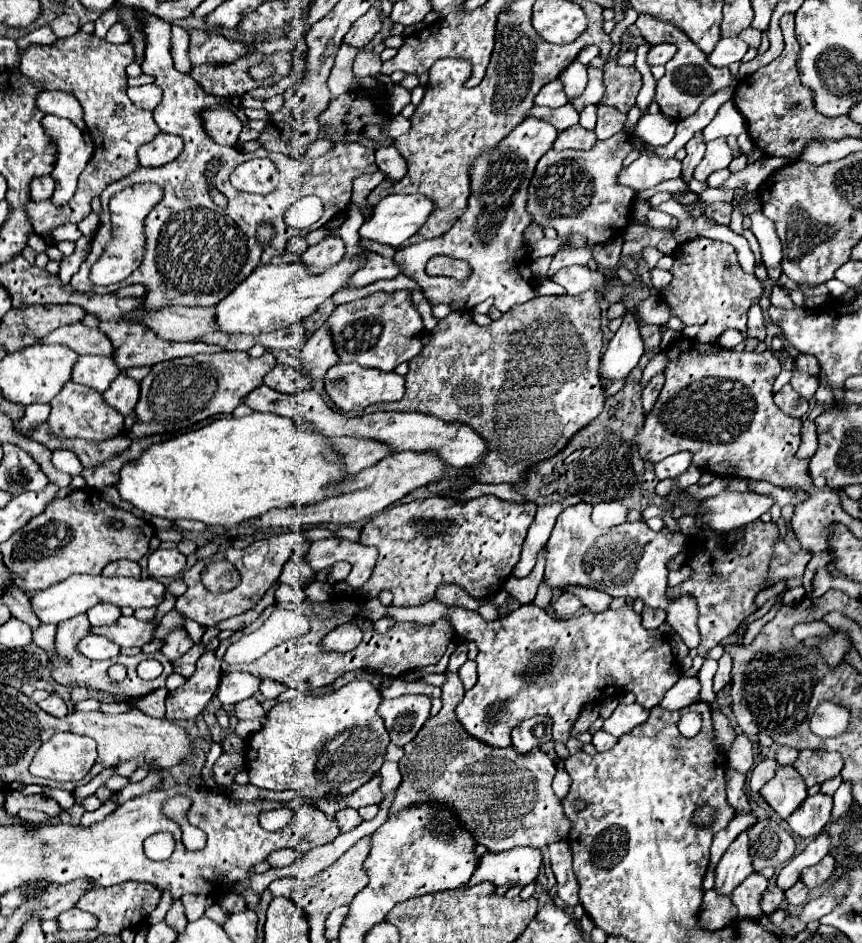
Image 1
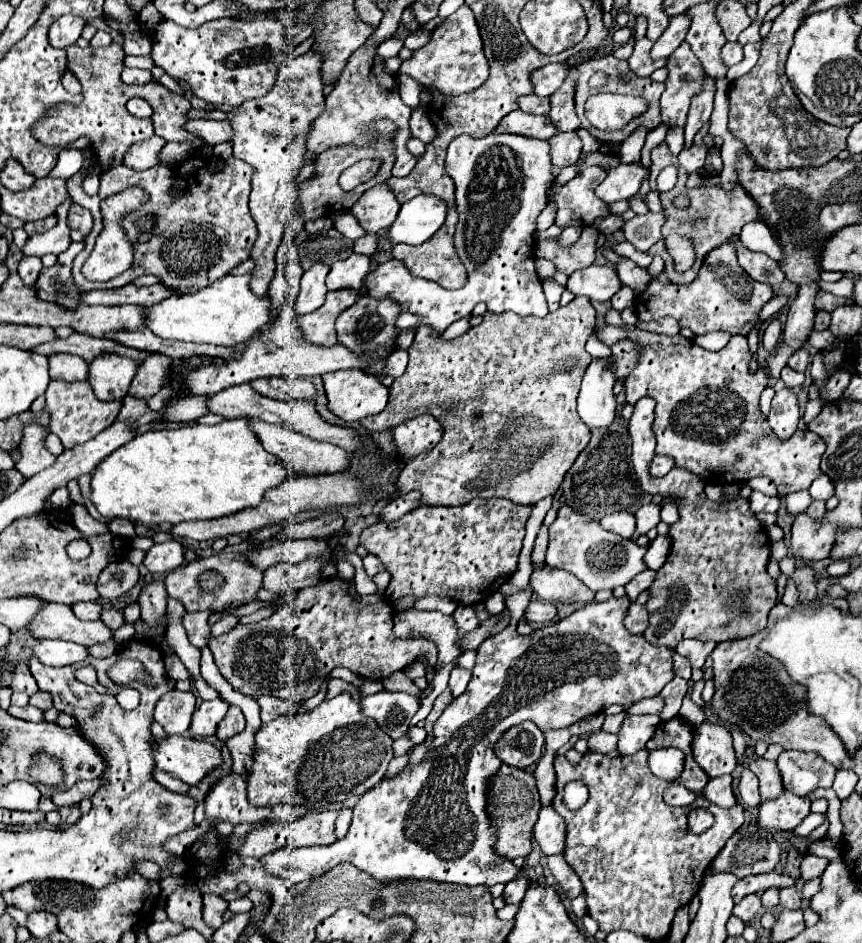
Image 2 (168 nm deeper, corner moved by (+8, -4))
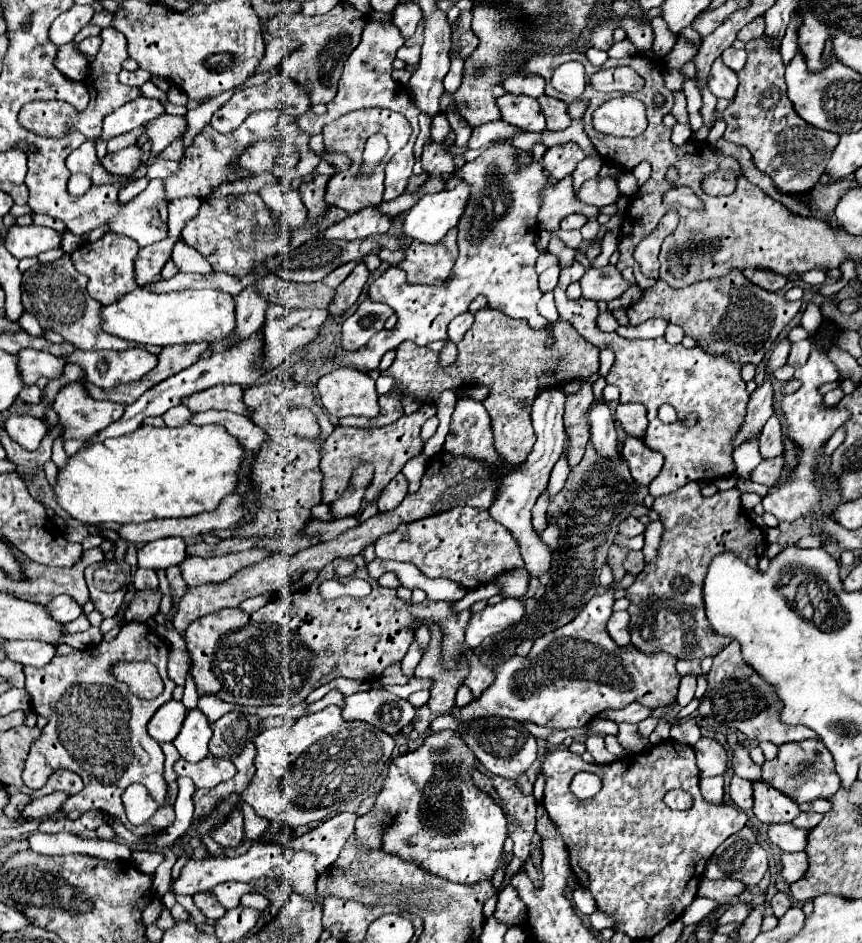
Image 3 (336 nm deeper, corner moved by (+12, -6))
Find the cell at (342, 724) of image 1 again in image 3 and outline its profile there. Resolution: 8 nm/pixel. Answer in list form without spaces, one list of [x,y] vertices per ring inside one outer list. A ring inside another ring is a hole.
[[[336,705],[306,715],[292,725],[266,729],[254,739],[254,745],[258,749],[258,755],[254,759],[256,773],[250,785],[242,791],[242,799],[248,801],[260,817],[268,819],[270,823],[282,823],[288,829],[310,827],[318,821],[326,821],[332,815],[338,815],[344,805],[352,803],[374,785],[374,781],[386,769],[388,759],[392,757],[392,751],[396,747],[394,739],[388,733],[372,727],[370,723],[344,721],[342,709]]]

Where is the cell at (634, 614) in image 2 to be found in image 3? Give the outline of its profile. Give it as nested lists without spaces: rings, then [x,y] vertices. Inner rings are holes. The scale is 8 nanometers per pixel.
[[[616,611],[610,621],[608,621],[608,633],[610,637],[620,645],[628,645],[630,643],[630,631],[628,631],[628,623],[630,623],[630,615],[628,611]]]

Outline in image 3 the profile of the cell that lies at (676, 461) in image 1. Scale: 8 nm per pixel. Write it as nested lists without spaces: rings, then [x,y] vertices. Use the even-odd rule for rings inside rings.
[[[626,437],[622,455],[628,461],[628,467],[630,467],[634,481],[640,483],[640,485],[650,485],[650,481],[660,473],[660,469],[664,465],[662,455],[648,449],[636,437]]]

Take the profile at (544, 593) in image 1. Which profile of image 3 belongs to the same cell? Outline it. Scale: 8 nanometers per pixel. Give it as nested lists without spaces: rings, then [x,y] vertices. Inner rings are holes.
[[[546,493],[540,495],[540,501],[536,501],[534,509],[532,509],[532,527],[542,533],[546,527],[548,527],[548,515],[546,515],[546,509],[548,509],[548,501],[546,501]]]

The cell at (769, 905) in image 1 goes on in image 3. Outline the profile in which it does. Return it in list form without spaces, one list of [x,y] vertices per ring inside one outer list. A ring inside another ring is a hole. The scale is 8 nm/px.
[[[734,903],[734,905],[730,905],[730,907],[720,915],[718,925],[726,925],[726,923],[730,923],[730,921],[742,925],[742,921],[744,921],[746,917],[748,917],[748,905],[746,905],[746,903]]]

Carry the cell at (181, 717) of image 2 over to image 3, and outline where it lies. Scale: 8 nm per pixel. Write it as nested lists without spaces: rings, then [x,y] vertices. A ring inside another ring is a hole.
[[[168,701],[164,703],[148,723],[148,733],[158,741],[174,741],[180,733],[180,727],[186,719],[186,707],[182,701]]]

